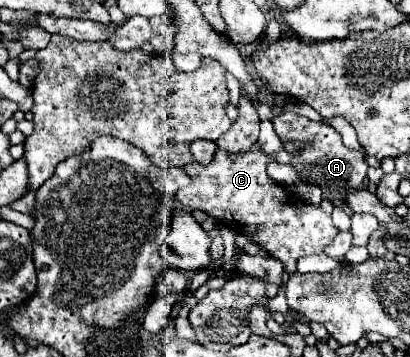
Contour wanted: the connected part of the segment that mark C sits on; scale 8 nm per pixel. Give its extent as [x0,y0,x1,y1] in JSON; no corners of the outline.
[175,143,339,273]

